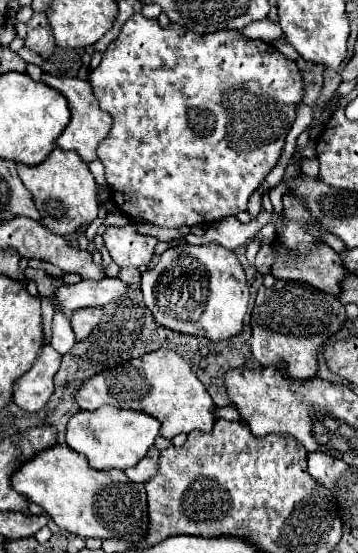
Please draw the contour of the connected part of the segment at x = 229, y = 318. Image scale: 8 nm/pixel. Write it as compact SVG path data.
M183 243L167 249L153 269L143 271L141 291L159 325L187 335L205 335L211 341L223 341L241 331L249 299L243 265L235 251L221 245Z

